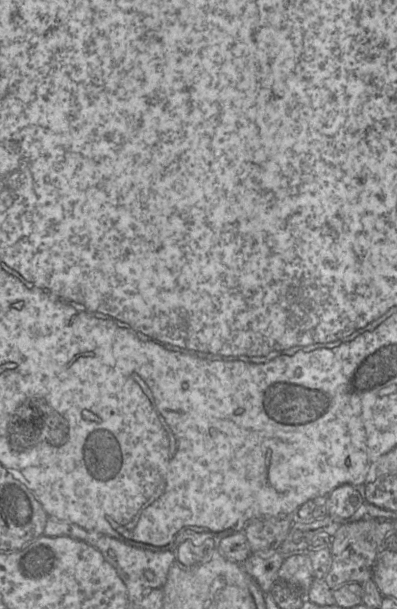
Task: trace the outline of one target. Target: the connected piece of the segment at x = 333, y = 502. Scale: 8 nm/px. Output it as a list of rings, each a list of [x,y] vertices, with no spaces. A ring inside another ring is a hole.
[[[350,484],[335,488],[327,496],[327,515],[334,520],[350,519],[366,501],[356,487]]]

